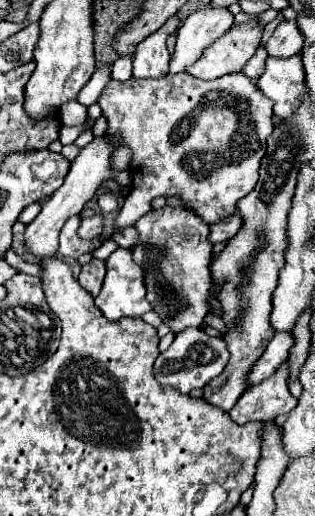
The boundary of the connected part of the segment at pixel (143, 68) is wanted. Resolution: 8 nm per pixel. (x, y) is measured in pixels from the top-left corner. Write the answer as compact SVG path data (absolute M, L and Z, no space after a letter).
M163 25L159 31L155 31L151 37L143 39L137 45L137 51L133 55L133 77L145 79L145 77L163 77L169 71L169 51L165 45L167 35L173 31L171 25Z

